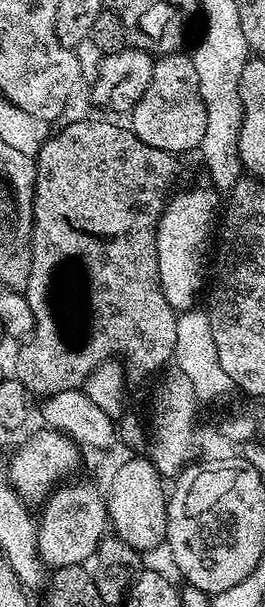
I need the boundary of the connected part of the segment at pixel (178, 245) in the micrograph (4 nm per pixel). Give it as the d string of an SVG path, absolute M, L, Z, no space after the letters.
M208 186L178 192L165 203L164 211L160 213L160 223L156 225L156 261L162 294L171 308L181 313L197 307L196 295L204 280L204 243L211 232L213 235L218 220L218 196Z

